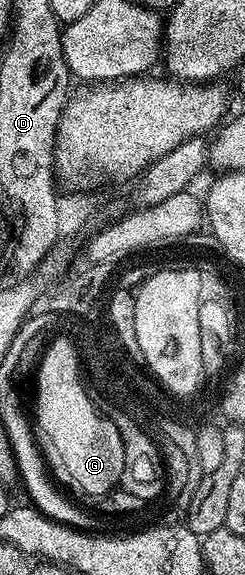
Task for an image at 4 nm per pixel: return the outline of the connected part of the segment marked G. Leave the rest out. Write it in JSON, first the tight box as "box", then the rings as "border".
{"box":[35,337,124,499],"border":[[[69,337],[50,340],[42,352],[35,369],[35,429],[40,436],[41,433],[45,436],[43,456],[52,476],[66,490],[74,489],[77,493],[100,499],[120,486],[124,457],[121,456],[121,441],[117,441],[117,433],[113,433],[113,425],[109,425],[109,421],[101,421],[101,417],[93,413],[93,403],[87,389],[77,385],[77,365],[73,365],[77,356],[77,347]]]}

